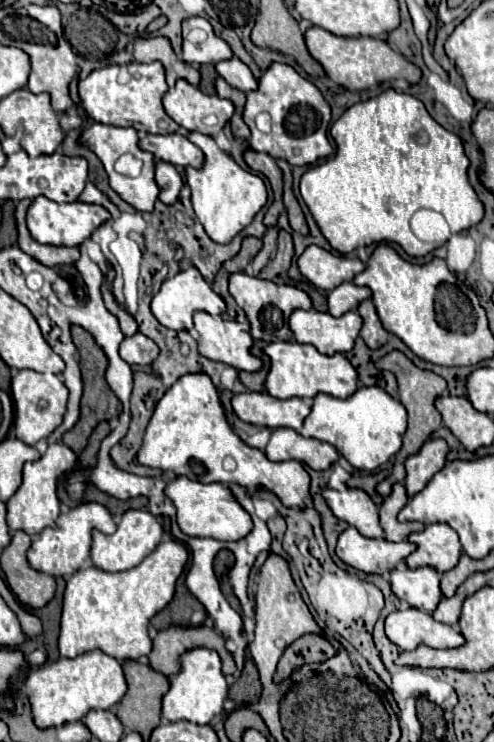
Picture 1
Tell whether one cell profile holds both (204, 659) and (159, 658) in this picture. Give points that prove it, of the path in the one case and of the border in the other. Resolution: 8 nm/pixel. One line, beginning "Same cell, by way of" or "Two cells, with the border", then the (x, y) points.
Two cells, with the border (168, 677), (175, 676), (180, 670), (180, 657), (184, 653), (198, 648), (206, 648), (217, 652), (222, 662), (223, 674), (226, 675)

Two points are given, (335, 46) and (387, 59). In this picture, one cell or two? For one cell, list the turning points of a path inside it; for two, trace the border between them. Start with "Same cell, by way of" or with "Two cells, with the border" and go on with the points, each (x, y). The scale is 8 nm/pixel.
Same cell, by way of (369, 45)

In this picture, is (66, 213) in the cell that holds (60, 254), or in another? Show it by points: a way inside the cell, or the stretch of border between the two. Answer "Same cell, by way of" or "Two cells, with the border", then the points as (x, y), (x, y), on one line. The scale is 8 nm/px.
Two cells, with the border (32, 201), (26, 213), (26, 225), (28, 226), (31, 236), (35, 240), (37, 240), (37, 242), (53, 246), (79, 247)

